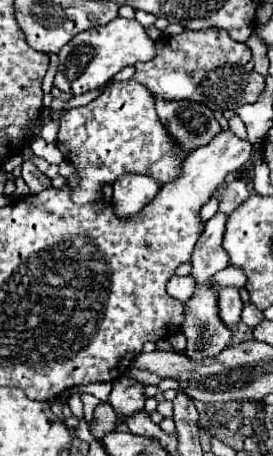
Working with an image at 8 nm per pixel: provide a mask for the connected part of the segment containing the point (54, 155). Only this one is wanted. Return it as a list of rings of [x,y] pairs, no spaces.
[[[42,138],[32,140],[30,148],[32,148],[32,152],[34,152],[36,156],[44,158],[48,164],[60,164],[60,162],[64,160],[64,156],[62,156],[62,152],[56,148],[56,144],[48,144],[48,142],[44,142]]]

